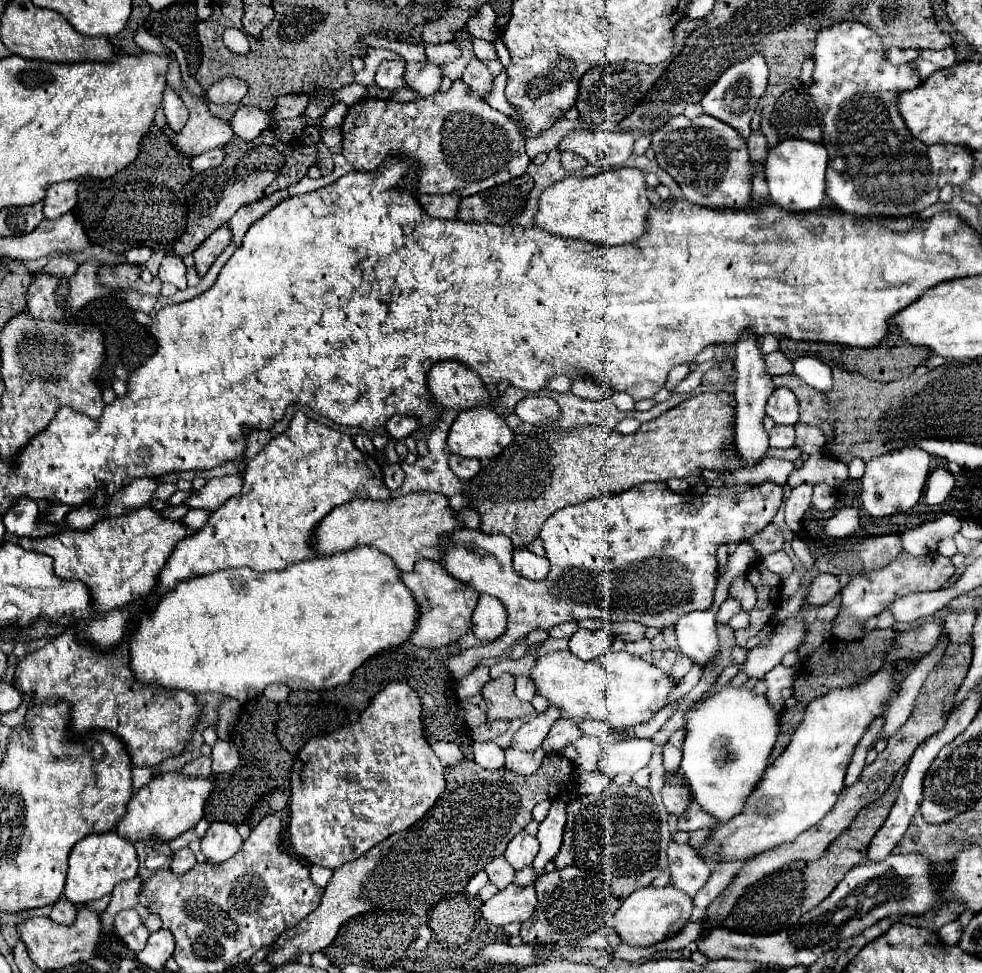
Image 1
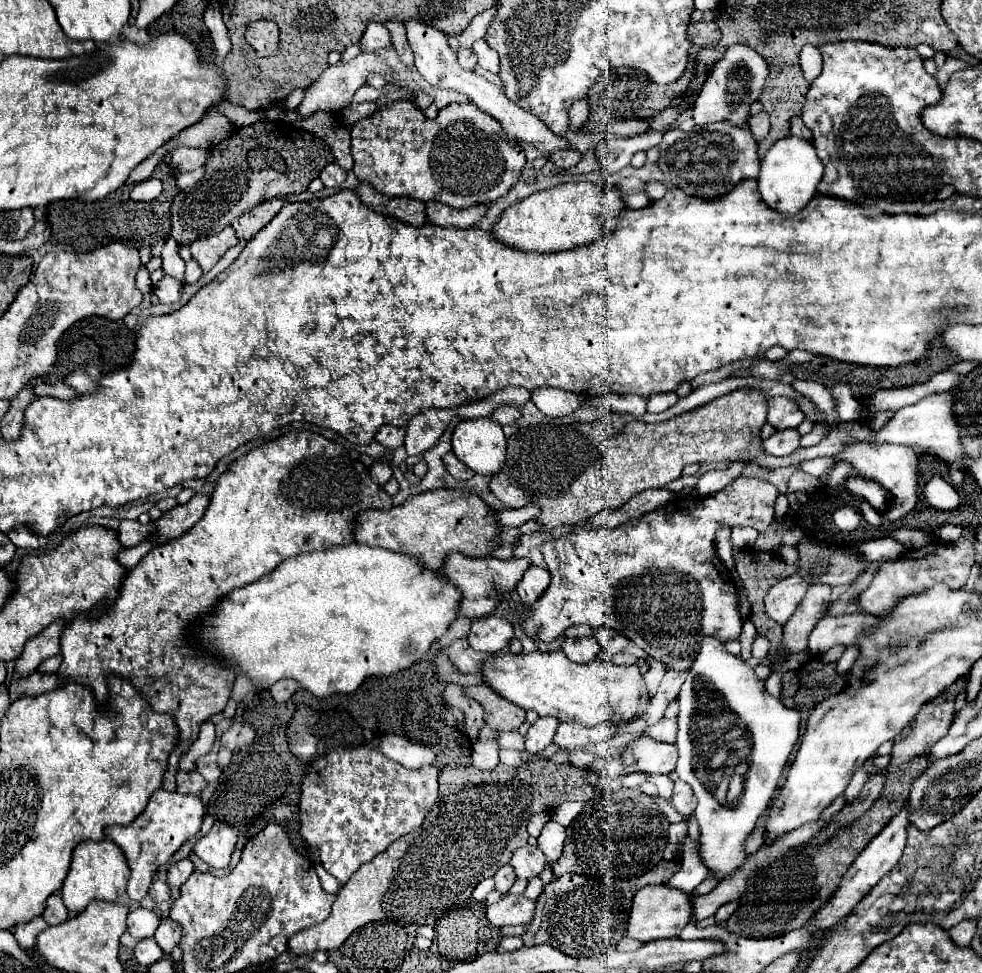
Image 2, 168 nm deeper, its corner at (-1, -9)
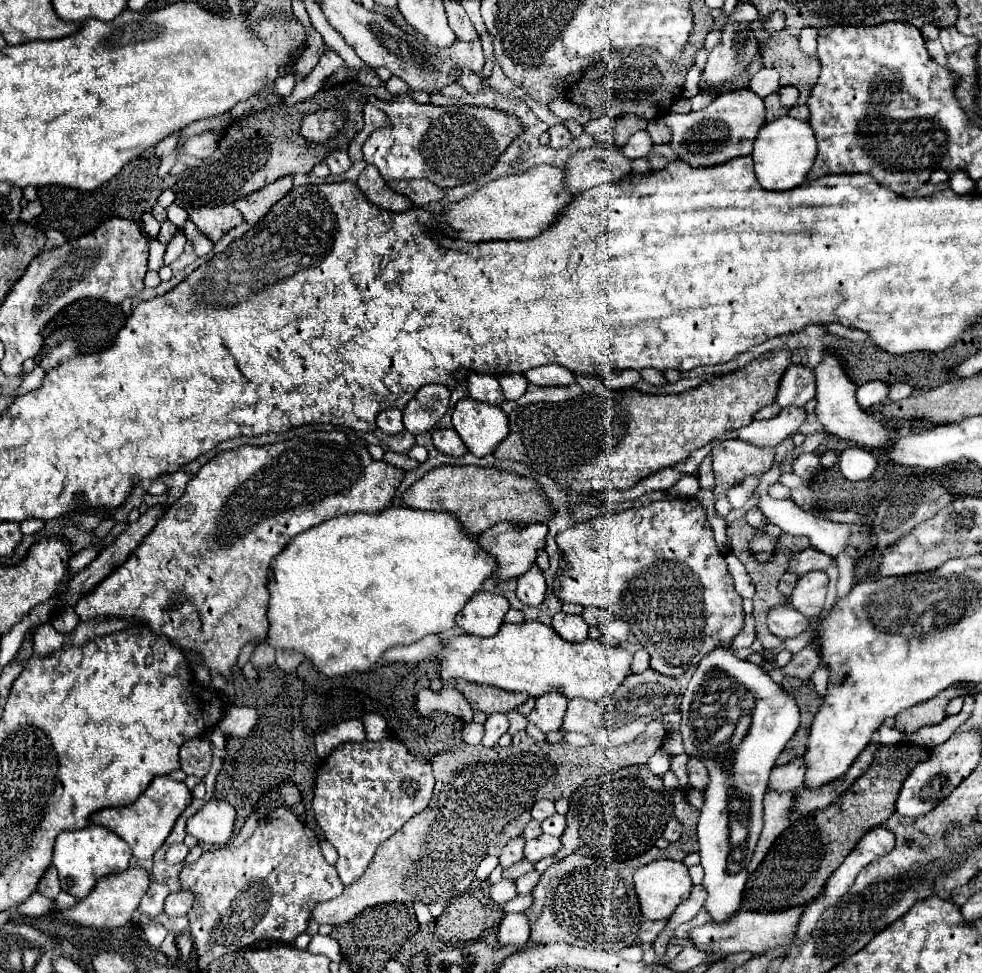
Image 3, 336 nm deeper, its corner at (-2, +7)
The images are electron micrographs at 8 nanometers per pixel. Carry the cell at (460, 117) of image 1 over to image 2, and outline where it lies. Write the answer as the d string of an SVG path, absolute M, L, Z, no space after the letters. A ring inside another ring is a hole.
M393 102L379 108L373 116L355 122L351 128L351 138L355 172L361 182L369 182L377 192L391 198L407 196L421 202L435 200L453 208L485 204L505 196L519 180L525 166L523 148L505 136L499 120L479 110L475 104L449 104L447 108L439 110L435 120L429 120L421 114L421 110L417 110L413 102Z

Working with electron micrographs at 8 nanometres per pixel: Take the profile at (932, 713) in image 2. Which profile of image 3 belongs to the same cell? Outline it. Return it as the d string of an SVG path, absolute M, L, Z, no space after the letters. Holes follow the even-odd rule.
M948 688L942 694L934 696L932 700L920 702L920 704L900 712L900 716L896 716L896 730L904 732L904 734L912 734L912 732L920 730L922 726L940 724L946 718L946 706L954 696L958 696L956 688Z

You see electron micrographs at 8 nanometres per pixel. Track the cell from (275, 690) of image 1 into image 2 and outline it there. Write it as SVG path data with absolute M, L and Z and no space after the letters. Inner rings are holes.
M279 680L277 684L273 684L273 686L269 688L271 696L275 698L275 702L285 702L285 700L289 700L289 698L295 694L295 690L297 690L297 682L295 682L295 680Z

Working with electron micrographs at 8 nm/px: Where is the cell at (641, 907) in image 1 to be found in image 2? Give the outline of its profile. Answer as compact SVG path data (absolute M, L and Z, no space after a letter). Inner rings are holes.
M649 884L639 888L639 892L633 898L633 908L629 916L629 928L627 936L647 942L647 940L659 940L659 938L673 938L679 936L685 924L691 920L691 902L689 894L671 888L669 884Z

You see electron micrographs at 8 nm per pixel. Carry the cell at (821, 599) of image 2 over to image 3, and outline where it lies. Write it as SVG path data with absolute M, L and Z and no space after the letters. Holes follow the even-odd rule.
M808 572L800 576L790 596L790 604L807 618L815 619L824 608L826 588L828 588L826 572Z

